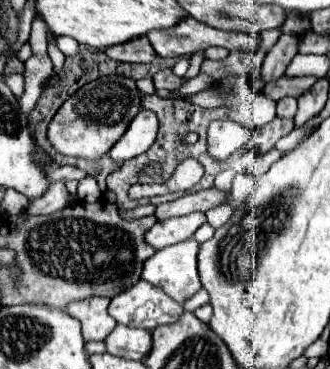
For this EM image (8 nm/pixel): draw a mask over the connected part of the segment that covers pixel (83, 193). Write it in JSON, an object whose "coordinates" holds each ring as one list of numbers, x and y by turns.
{"coordinates":[[87,174,78,184,77,197,83,202,94,203,101,198,101,190,97,186,97,180,93,174]]}

